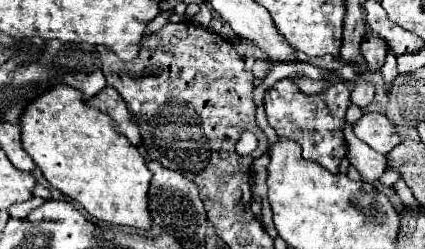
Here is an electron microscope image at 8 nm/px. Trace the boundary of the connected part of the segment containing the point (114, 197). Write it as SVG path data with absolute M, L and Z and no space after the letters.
M55 86L29 102L21 114L23 150L41 168L47 182L79 202L93 218L133 228L151 228L147 188L151 172L139 150L115 130L113 120L83 102L79 90Z

